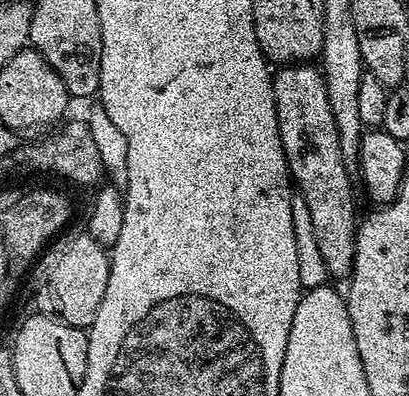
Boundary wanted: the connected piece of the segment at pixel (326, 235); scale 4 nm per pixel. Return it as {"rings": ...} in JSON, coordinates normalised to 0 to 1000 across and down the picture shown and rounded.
{"rings":[[[699,162],[687,169],[689,177],[667,189],[670,202],[670,270],[675,273],[675,303],[680,306],[680,321],[685,323],[685,354],[689,356],[689,371],[694,374],[694,394],[699,396],[699,419],[709,427],[709,444],[716,467],[729,470],[726,487],[743,505],[743,515],[753,515],[753,538],[763,543],[763,586],[773,596],[773,616],[782,634],[782,649],[792,654],[792,677],[802,677],[807,702],[822,707],[822,702],[844,705],[856,689],[856,679],[866,674],[866,646],[870,631],[870,606],[866,604],[875,593],[875,566],[880,558],[880,540],[866,533],[866,475],[856,465],[861,460],[861,444],[846,432],[846,417],[836,402],[836,386],[831,384],[831,354],[826,351],[826,336],[822,333],[822,303],[812,303],[812,273],[802,263],[802,222],[797,220],[797,205],[787,197],[787,179],[775,164],[768,162]]]}

